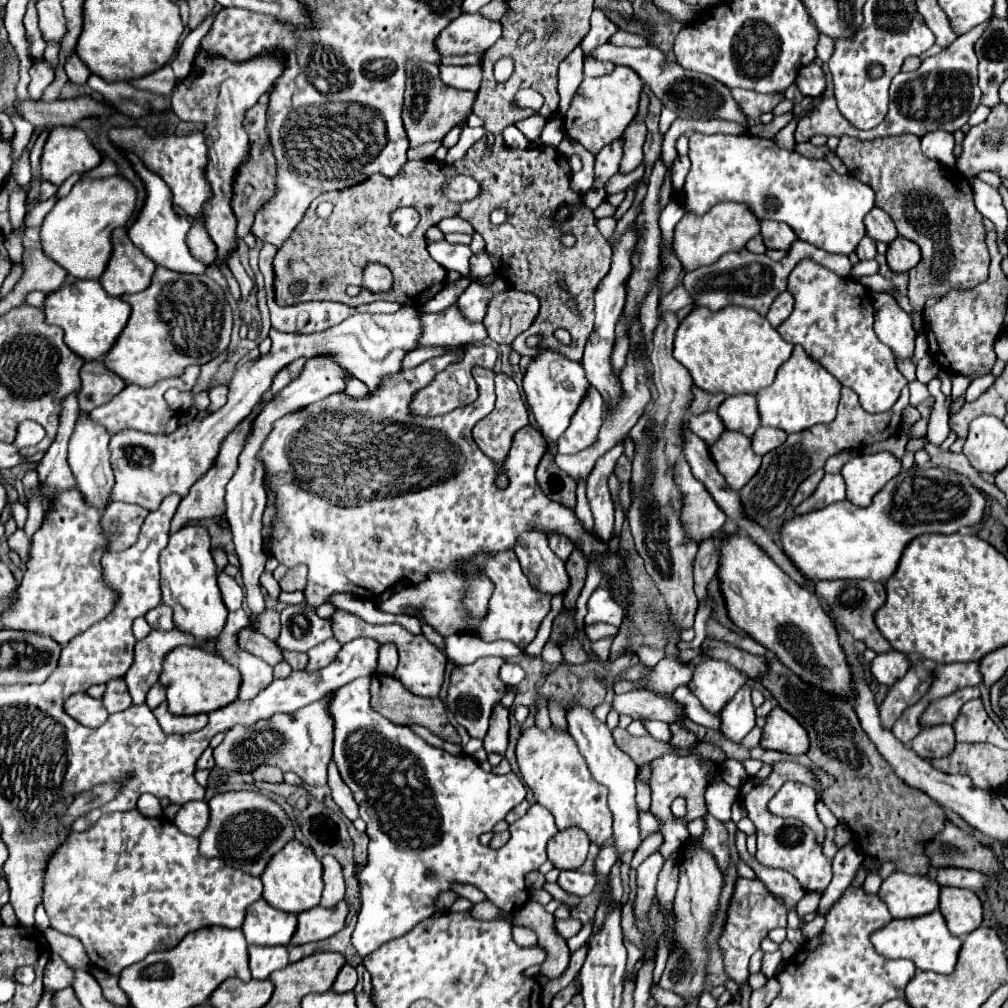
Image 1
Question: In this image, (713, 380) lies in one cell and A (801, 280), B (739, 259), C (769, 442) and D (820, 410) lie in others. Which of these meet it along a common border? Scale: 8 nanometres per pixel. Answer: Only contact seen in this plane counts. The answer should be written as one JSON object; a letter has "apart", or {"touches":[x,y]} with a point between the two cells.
{"A":{"touches":[783,338]},"B":{"touches":[730,305]},"C":"apart","D":{"touches":[777,372]}}

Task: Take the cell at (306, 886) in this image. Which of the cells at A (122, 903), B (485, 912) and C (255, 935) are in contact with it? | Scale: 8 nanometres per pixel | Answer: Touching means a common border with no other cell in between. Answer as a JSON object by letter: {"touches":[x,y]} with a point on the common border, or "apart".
{"A":{"touches":[262,886]},"B":"apart","C":{"touches":[278,908]}}

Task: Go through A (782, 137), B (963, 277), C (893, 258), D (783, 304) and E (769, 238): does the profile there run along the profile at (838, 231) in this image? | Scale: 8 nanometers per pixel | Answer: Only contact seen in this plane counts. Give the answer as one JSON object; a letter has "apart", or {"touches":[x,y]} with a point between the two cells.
{"A":{"touches":[782,147]},"B":{"touches":[866,184]},"C":"apart","D":"apart","E":{"touches":[783,223]}}

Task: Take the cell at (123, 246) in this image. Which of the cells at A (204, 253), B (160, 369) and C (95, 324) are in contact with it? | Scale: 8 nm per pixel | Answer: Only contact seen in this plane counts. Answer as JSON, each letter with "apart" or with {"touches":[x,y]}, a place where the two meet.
{"A":"apart","B":{"touches":[145,288]},"C":{"touches":[106,291]}}

